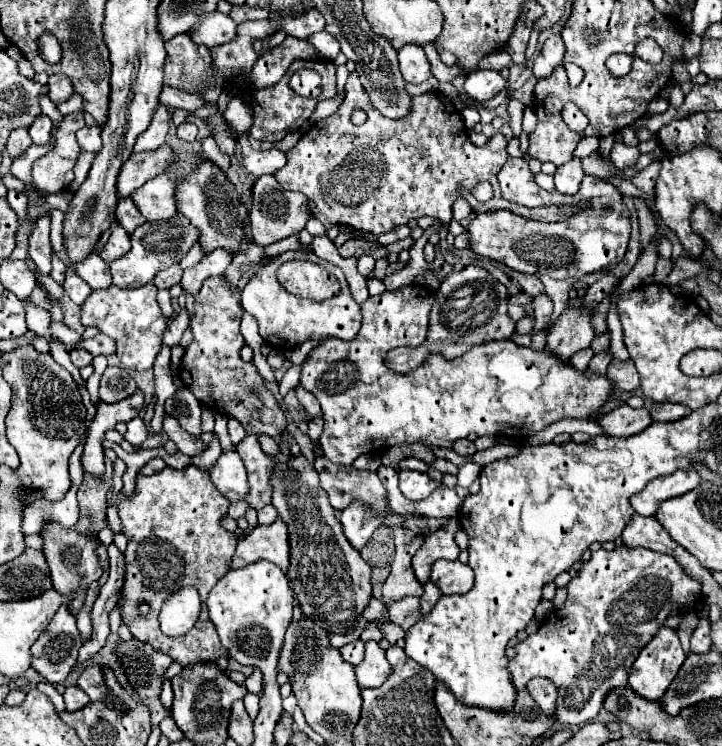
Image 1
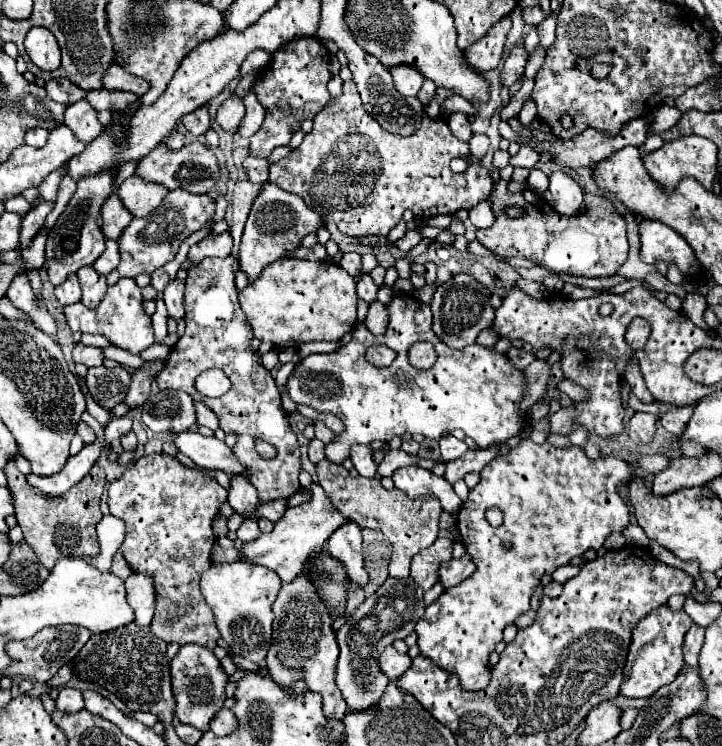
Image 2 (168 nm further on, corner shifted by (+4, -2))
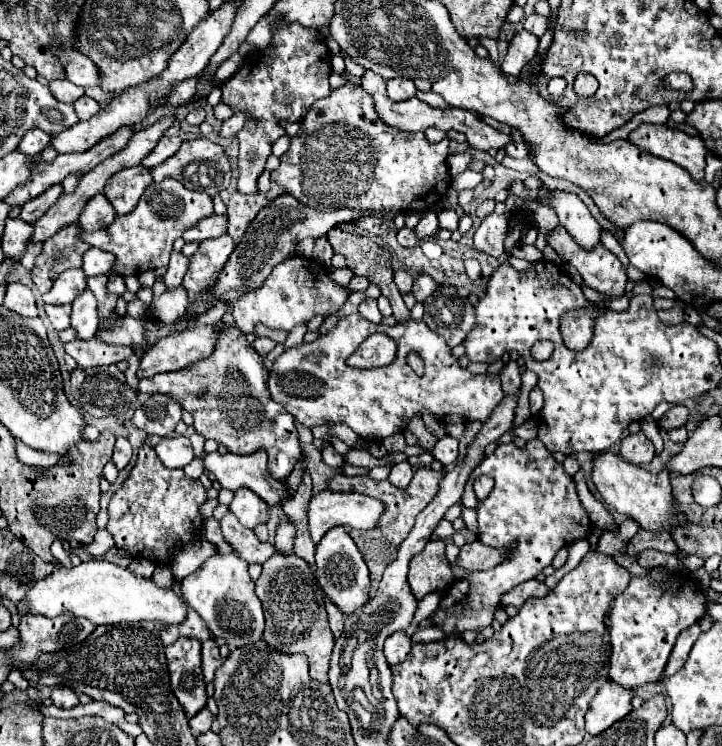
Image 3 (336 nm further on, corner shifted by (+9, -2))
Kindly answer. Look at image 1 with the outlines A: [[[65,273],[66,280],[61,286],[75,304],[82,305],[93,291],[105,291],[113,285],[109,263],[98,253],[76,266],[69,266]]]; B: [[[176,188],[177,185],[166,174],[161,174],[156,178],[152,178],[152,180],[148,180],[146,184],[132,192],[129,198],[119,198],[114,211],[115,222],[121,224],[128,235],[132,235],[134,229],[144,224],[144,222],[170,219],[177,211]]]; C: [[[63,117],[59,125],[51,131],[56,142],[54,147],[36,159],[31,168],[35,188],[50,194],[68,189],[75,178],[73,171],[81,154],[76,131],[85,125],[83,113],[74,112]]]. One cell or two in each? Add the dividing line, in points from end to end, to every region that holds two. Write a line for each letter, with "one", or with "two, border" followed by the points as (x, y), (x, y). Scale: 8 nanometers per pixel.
A: two, border (75, 266), (75, 272), (93, 290)
B: two, border (129, 198), (137, 209), (146, 221)
C: one

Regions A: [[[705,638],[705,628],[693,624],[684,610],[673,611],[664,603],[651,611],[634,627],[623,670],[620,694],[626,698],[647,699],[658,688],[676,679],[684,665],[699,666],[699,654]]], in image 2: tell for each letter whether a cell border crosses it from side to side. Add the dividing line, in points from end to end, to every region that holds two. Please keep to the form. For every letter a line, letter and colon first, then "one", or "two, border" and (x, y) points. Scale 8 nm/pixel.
A: two, border (692, 622), (683, 639), (682, 652), (685, 664)

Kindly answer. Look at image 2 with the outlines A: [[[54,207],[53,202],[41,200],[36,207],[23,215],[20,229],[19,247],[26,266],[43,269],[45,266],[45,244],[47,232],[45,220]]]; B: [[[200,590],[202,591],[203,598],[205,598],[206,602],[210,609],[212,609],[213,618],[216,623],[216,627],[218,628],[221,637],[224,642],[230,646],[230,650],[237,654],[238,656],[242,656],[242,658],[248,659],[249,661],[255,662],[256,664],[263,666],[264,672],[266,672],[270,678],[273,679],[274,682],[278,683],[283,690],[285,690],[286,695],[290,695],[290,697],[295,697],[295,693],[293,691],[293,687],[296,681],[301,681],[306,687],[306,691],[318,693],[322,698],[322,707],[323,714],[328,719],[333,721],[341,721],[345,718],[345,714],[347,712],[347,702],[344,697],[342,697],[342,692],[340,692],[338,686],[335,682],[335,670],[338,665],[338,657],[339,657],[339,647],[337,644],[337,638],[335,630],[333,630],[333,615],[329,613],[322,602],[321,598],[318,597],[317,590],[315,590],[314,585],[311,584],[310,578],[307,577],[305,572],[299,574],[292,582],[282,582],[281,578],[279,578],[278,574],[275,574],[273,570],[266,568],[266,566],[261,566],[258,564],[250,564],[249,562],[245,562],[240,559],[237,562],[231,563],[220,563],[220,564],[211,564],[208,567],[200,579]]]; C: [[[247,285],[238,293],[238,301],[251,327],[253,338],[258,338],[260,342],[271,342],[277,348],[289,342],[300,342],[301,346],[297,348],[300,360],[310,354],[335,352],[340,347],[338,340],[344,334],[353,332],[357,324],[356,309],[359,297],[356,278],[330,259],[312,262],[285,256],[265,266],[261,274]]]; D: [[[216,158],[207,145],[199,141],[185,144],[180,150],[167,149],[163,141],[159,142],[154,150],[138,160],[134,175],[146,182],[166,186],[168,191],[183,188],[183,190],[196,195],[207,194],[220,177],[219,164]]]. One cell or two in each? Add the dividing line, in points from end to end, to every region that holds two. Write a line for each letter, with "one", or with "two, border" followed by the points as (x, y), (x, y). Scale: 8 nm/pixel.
A: two, border (44, 227), (26, 246), (20, 248)
B: two, border (283, 583), (277, 591), (272, 604), (274, 614), (272, 633), (263, 666)
C: two, border (337, 341), (324, 339), (321, 341), (307, 341), (301, 344)
D: one

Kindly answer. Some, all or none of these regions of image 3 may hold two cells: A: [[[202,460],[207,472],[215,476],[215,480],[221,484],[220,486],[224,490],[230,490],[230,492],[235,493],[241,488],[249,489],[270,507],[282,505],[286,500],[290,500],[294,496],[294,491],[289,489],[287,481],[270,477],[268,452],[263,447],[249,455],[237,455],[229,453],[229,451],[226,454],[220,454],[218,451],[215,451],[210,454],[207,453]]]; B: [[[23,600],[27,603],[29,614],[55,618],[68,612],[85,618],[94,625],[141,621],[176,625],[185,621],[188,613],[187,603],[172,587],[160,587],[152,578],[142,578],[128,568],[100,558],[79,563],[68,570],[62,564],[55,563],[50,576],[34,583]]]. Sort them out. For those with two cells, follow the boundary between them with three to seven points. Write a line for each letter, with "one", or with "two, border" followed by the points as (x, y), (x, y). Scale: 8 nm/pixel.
A: one
B: one

